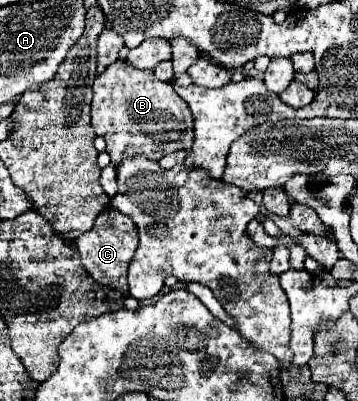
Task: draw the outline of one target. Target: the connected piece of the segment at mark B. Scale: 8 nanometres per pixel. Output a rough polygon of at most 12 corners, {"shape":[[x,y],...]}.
{"shape":[[118,59],[96,75],[92,127],[114,165],[192,151],[190,107]]}

